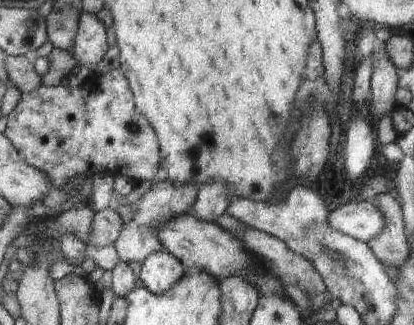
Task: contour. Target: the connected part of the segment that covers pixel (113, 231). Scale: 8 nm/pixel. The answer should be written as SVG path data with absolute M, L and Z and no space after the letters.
M106 208L103 211L95 211L93 216L91 239L88 246L103 248L112 245L119 236L124 224L119 216L119 212Z

